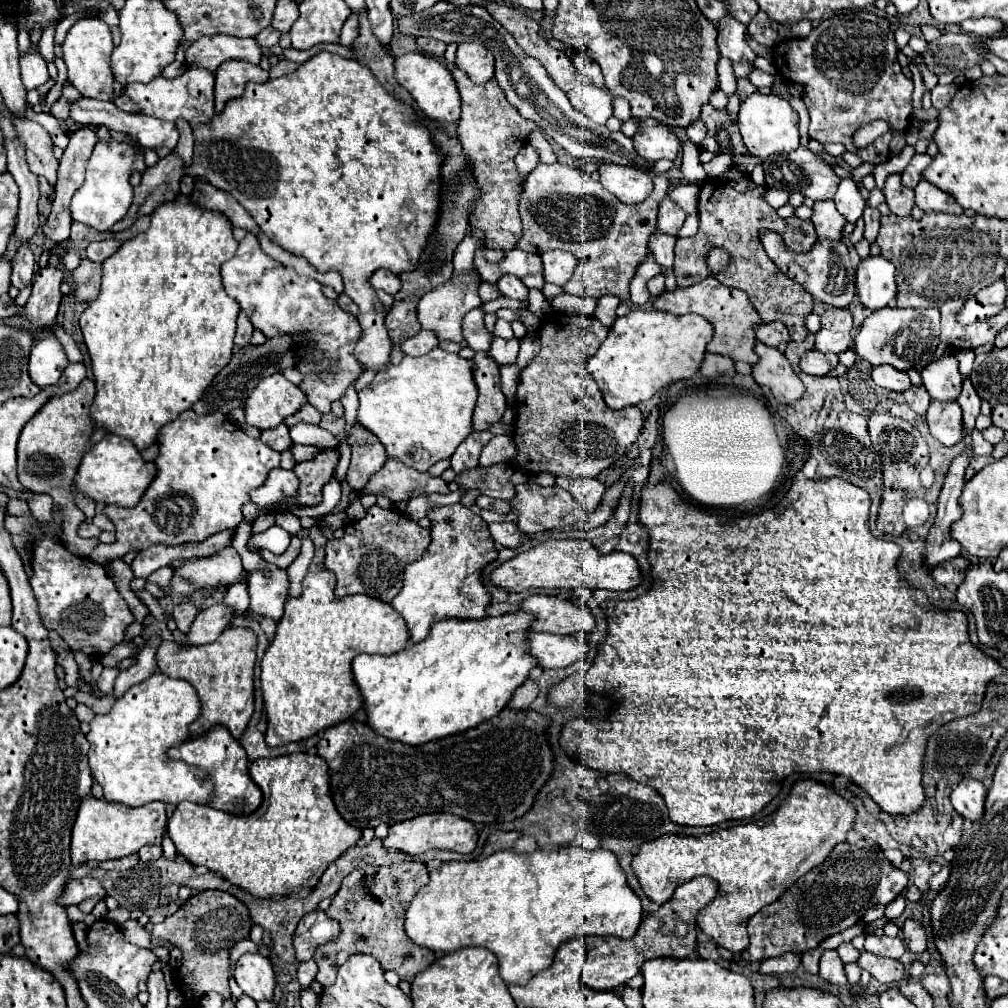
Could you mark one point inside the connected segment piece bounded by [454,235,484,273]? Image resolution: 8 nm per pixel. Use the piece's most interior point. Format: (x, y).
(464, 255)

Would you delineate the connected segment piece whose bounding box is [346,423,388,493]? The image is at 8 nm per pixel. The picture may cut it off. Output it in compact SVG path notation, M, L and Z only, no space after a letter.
M358 423L352 427L346 441L352 445L352 461L346 481L352 491L360 493L368 479L382 469L384 461L388 461L388 455L384 445Z

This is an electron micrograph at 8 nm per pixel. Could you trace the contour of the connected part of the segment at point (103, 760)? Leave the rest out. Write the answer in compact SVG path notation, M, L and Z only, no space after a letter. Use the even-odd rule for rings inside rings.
M156 671L144 683L130 687L122 697L118 697L106 715L96 715L90 721L90 733L86 735L90 741L88 765L92 777L104 789L104 799L108 803L122 803L126 807L140 807L150 801L164 801L174 805L178 805L180 801L192 801L204 805L204 801L212 793L212 785L204 777L204 773L182 761L172 761L166 755L170 747L176 747L188 739L188 725L198 717L198 711L200 701L192 685L184 685L184 681L170 679L164 673Z

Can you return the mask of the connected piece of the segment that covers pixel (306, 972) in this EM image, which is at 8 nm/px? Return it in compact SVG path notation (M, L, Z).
M314 959L310 961L304 961L298 965L298 973L296 973L296 979L300 983L300 989L308 989L308 985L314 981L316 977L316 971L318 971L318 965Z

